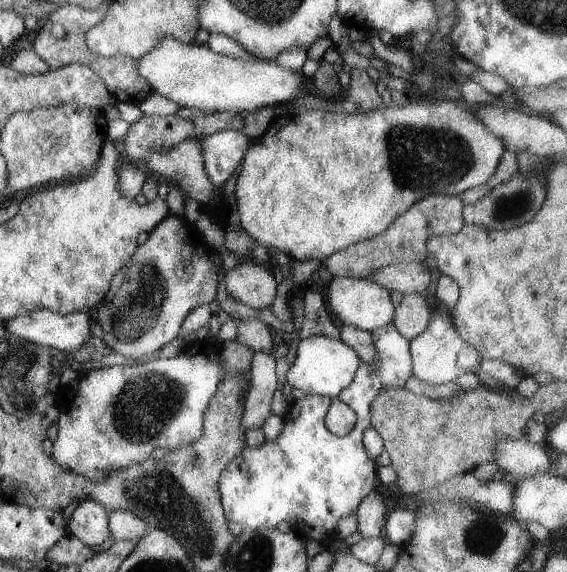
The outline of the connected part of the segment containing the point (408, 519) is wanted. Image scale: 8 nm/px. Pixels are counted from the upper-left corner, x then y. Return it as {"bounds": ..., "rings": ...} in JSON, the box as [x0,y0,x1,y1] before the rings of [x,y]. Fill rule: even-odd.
{"bounds":[383,509,418,546],"rings":[[[395,509],[389,513],[384,525],[383,538],[389,544],[402,546],[411,541],[418,521],[417,509]]]}

